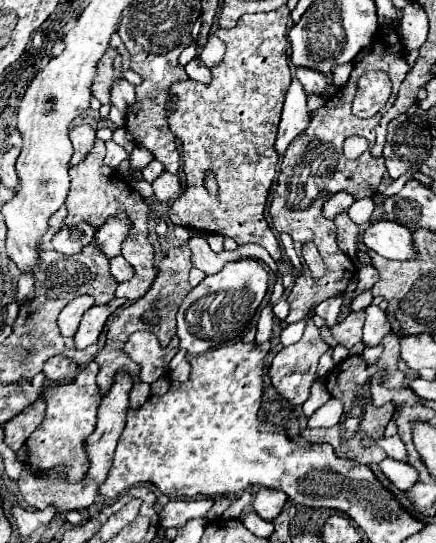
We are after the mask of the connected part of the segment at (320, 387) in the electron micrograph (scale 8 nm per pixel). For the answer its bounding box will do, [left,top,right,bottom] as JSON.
[303,379,329,417]

